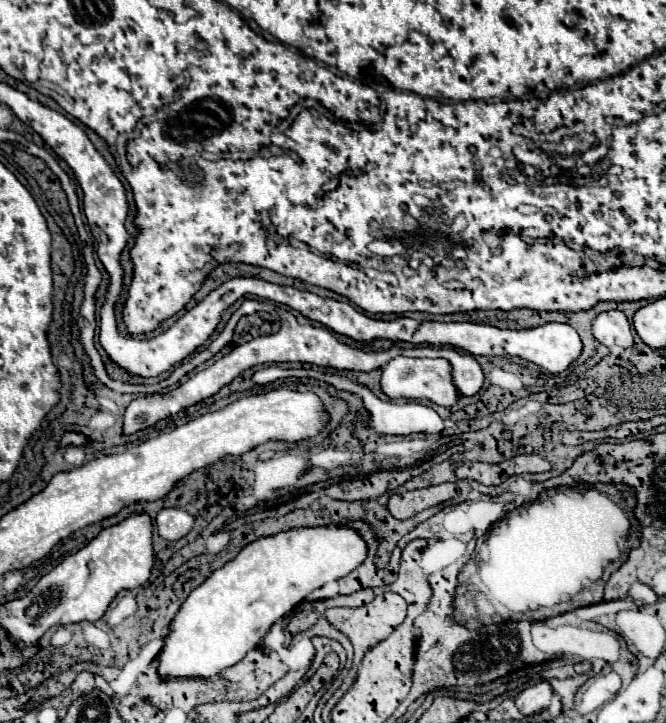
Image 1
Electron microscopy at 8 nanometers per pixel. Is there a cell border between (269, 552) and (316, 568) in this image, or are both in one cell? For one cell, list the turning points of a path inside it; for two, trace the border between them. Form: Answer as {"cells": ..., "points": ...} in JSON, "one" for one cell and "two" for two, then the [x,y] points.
{"cells":"one","points":[[293,565]]}

